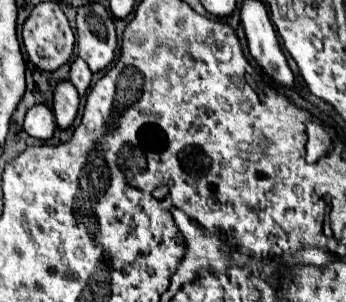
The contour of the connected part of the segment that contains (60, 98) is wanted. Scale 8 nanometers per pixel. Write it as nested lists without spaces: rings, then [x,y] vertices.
[[[68,80],[60,82],[54,92],[54,116],[60,130],[66,130],[72,126],[78,114],[78,104],[80,104],[80,98],[76,88]]]

